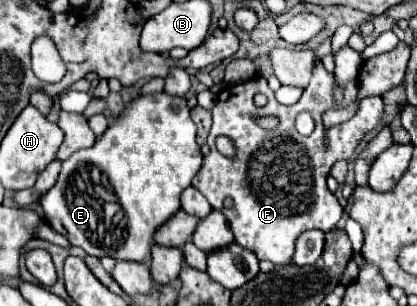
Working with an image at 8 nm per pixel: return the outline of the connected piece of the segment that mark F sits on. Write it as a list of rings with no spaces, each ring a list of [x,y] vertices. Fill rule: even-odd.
[[[318,62],[310,86],[292,106],[280,104],[266,80],[262,76],[256,76],[252,80],[240,82],[238,86],[224,86],[212,108],[214,124],[208,136],[210,154],[204,156],[204,164],[194,176],[192,186],[206,196],[214,210],[222,210],[222,214],[230,222],[236,242],[242,248],[254,252],[260,260],[270,260],[276,266],[286,266],[292,262],[294,244],[302,232],[312,228],[324,228],[324,232],[330,232],[336,228],[342,206],[328,190],[326,176],[336,160],[348,160],[354,154],[364,134],[376,128],[384,114],[384,102],[380,96],[358,100],[358,84],[356,80],[350,82],[344,88],[344,100],[340,106],[356,102],[358,110],[348,122],[332,126],[328,134],[328,148],[324,148],[326,132],[322,126],[322,114],[330,108],[336,108],[336,104],[332,102],[332,86],[334,76],[324,70],[322,62]],[[258,92],[268,96],[268,104],[262,108],[254,104],[254,94]],[[304,110],[310,112],[312,118],[316,118],[316,128],[310,136],[300,136],[294,128],[296,116]],[[252,114],[276,114],[280,118],[278,132],[266,132],[264,128],[256,126]],[[218,136],[228,136],[234,140],[238,150],[234,158],[226,158],[216,150]],[[226,194],[230,194],[234,200],[232,208],[222,206],[222,198]]]

